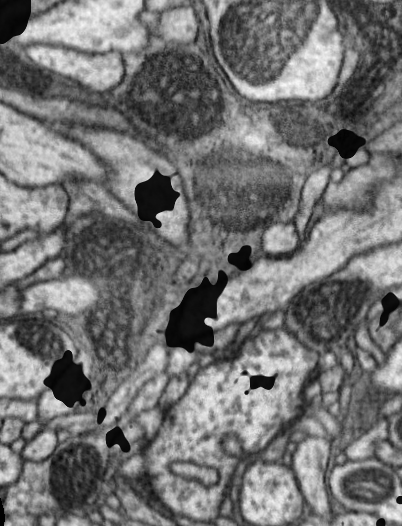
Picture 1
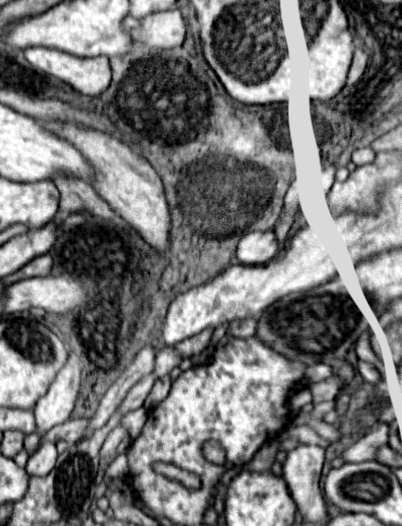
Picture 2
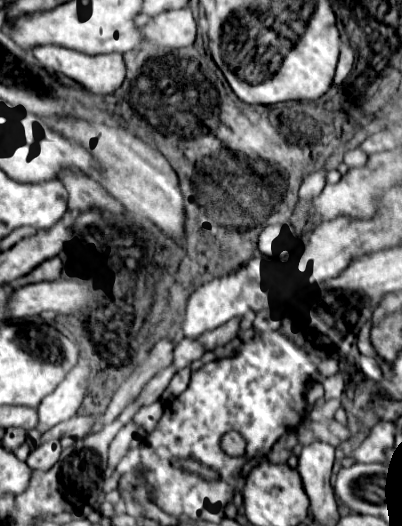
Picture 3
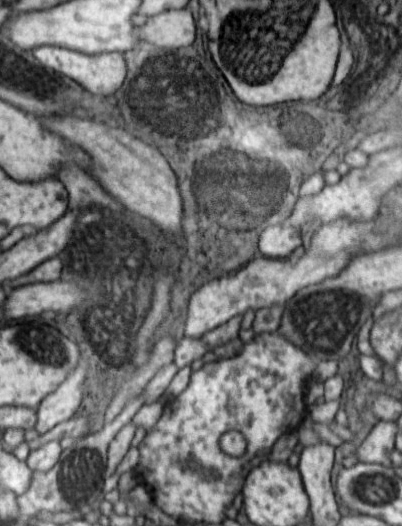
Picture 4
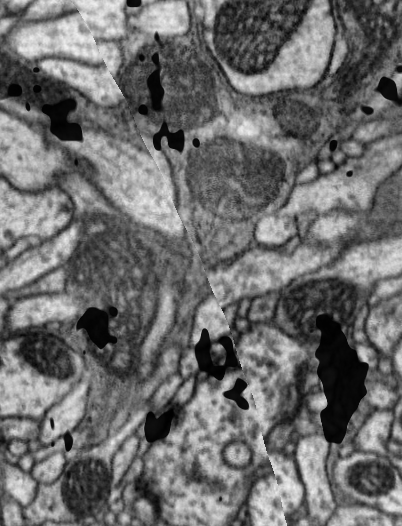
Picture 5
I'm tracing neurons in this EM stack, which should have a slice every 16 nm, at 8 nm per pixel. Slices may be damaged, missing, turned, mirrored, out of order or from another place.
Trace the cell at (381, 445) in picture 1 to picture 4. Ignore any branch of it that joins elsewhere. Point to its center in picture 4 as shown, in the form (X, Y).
(400, 460)

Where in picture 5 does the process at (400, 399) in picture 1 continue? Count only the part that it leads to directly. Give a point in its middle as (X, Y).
(380, 396)

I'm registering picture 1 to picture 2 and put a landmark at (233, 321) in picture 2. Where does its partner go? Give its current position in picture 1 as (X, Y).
(263, 314)

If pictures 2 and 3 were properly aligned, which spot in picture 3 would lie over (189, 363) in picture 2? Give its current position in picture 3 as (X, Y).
(212, 355)

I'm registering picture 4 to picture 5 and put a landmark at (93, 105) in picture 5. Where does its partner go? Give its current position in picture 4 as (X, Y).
(88, 94)

